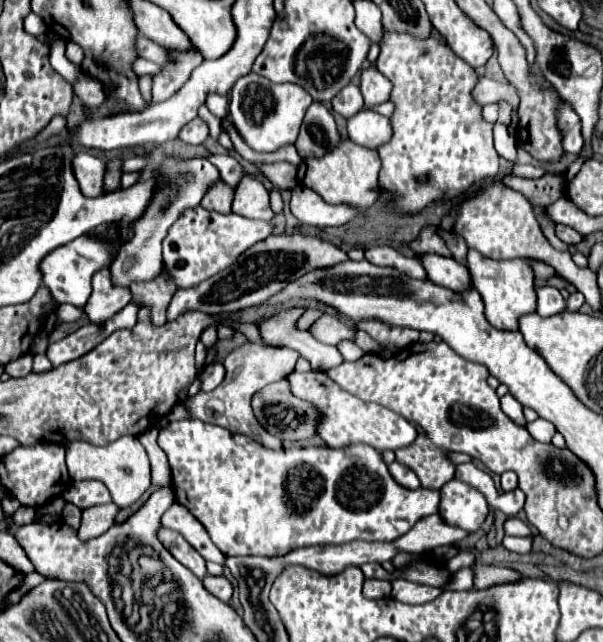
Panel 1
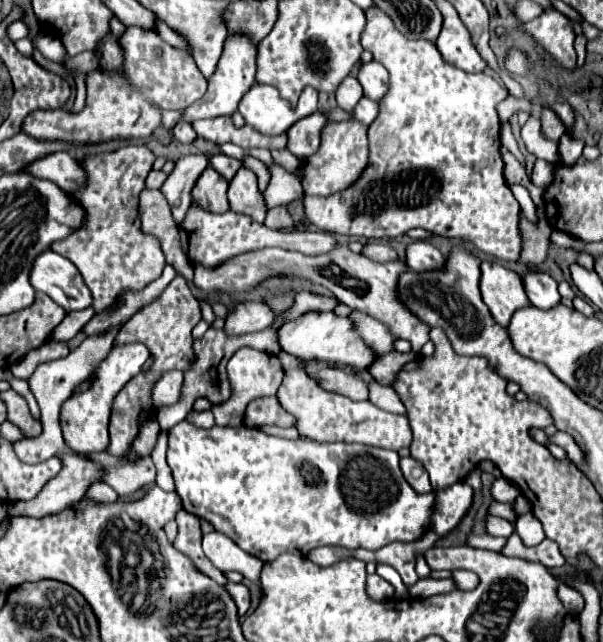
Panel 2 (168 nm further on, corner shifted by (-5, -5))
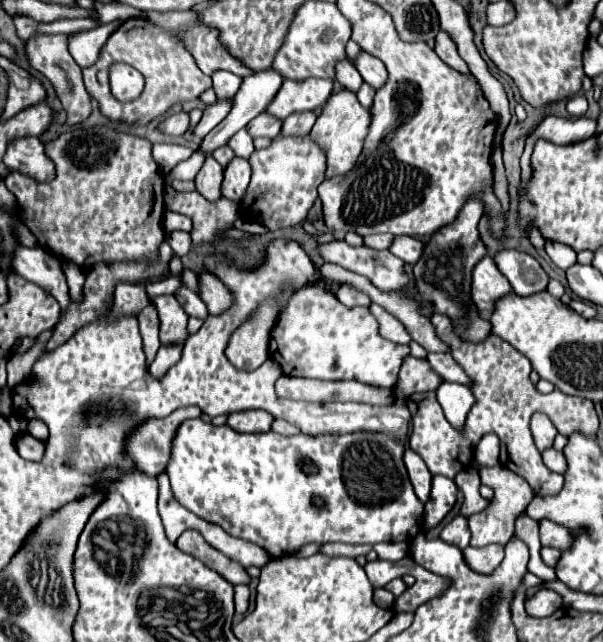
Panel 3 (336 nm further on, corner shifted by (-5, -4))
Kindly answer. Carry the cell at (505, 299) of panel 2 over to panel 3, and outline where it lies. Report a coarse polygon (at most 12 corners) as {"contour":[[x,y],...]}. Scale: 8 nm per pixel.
{"contour":[[494,260],[472,270],[472,302],[490,318],[494,302],[512,292]]}

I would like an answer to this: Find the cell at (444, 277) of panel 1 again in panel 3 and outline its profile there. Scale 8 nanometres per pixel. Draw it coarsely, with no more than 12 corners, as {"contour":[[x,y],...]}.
{"contour":[[398,236],[388,250],[416,264],[424,244],[412,236]]}

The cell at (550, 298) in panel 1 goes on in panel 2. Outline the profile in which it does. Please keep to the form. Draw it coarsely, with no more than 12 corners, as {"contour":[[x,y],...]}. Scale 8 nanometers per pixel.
{"contour":[[548,273],[522,275],[534,307],[554,309],[560,303],[558,283]]}

